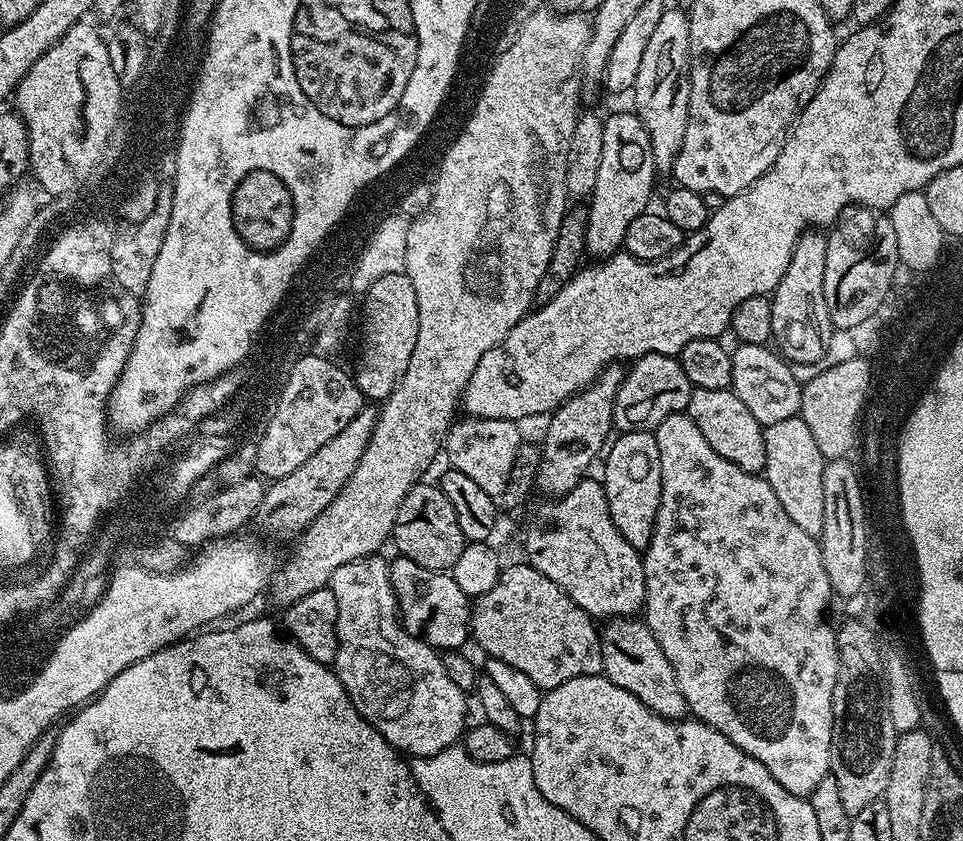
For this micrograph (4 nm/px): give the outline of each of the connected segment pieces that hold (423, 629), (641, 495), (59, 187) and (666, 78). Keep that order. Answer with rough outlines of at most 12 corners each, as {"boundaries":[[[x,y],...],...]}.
{"boundaries":[[[397,555],[400,623],[437,650],[470,640],[473,601],[448,572]],[[651,431],[621,432],[603,460],[610,518],[643,550],[662,502]],[[89,22],[22,78],[31,175],[64,192],[122,119]],[[665,7],[631,95],[661,173],[686,138],[685,9]]]}

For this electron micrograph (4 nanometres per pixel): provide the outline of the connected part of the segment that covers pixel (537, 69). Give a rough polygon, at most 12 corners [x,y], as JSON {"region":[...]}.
{"region":[[529,19],[403,273],[418,342],[280,606],[392,539],[570,207],[592,21]]}

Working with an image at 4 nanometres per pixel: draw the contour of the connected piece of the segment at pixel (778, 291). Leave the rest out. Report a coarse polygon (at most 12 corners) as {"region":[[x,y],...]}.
{"region":[[803,232],[770,294],[772,340],[819,365],[834,331],[822,290],[828,238]]}

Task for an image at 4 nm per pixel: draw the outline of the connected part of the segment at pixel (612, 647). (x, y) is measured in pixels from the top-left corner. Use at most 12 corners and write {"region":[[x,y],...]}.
{"region":[[643,619],[607,621],[603,675],[667,720],[689,715]]}

